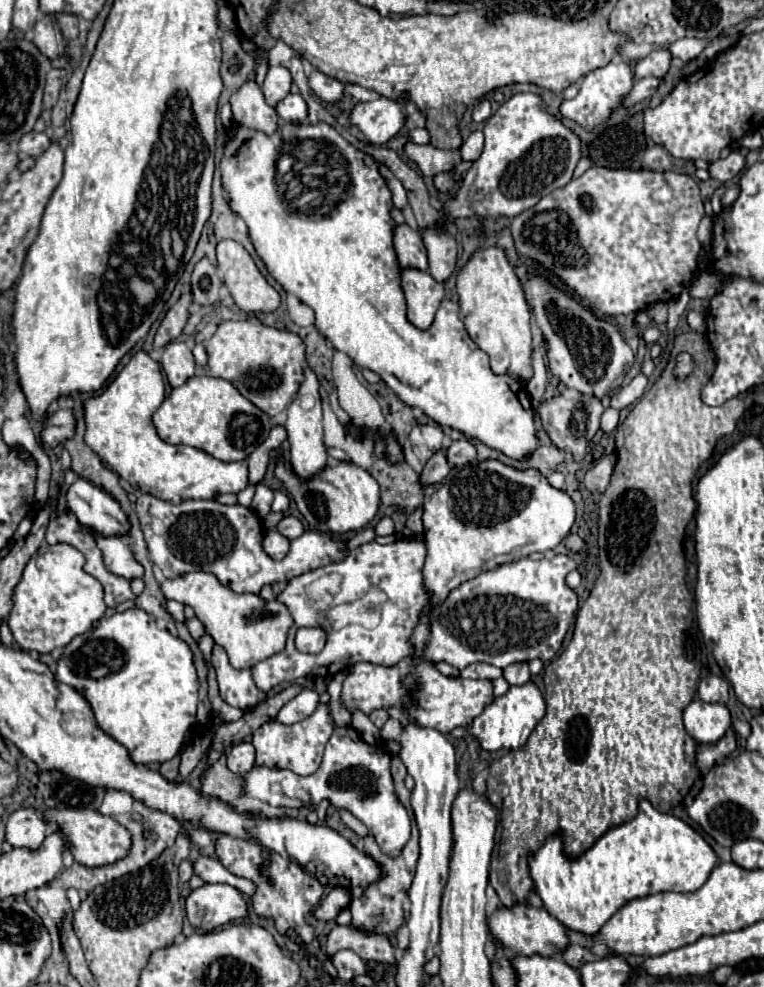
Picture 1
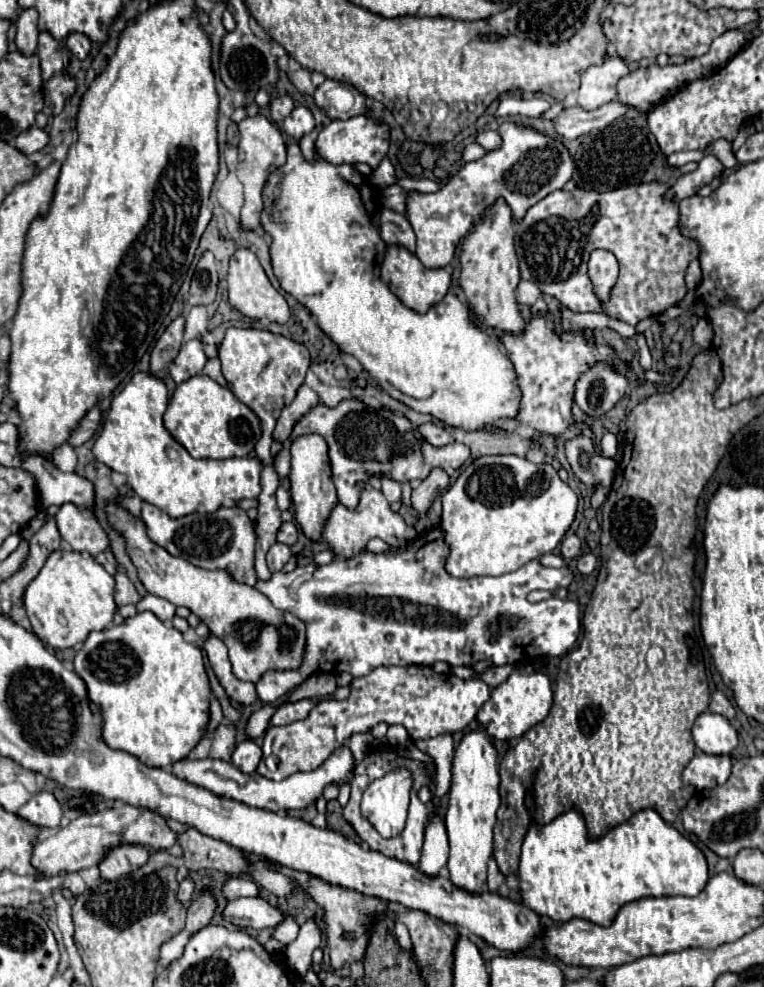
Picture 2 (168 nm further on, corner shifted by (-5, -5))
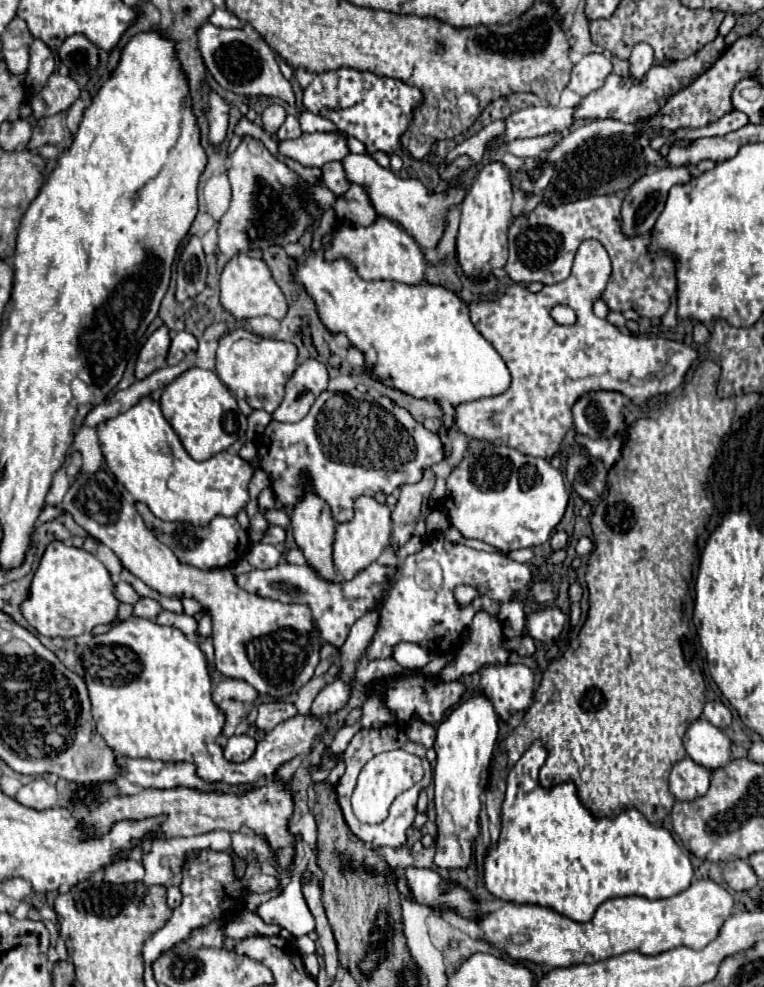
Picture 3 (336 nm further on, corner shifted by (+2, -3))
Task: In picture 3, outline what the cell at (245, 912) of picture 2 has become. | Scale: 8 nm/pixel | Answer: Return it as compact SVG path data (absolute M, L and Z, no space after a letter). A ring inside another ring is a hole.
M301 835L297 838L303 851L303 856L296 856L290 883L284 885L280 895L276 895L270 901L258 905L256 915L260 919L264 919L264 923L276 923L276 925L288 929L294 937L302 937L302 935L314 931L314 917L308 911L308 905L306 905L306 901L302 897L300 873L311 869L312 873L317 874L321 880L322 871L318 865L311 867L312 850L302 839Z

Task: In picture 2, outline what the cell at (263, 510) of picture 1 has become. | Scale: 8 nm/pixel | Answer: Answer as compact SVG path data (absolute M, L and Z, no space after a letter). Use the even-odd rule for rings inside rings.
M151 373L133 375L133 379L111 403L101 435L93 447L95 457L109 469L123 473L131 489L143 501L159 507L171 519L191 513L215 513L221 507L237 507L241 499L259 497L259 477L263 471L259 457L231 457L221 461L193 459L163 425L167 401L167 387L161 379L155 379ZM167 445L173 445L179 451L177 461L169 461L165 457Z

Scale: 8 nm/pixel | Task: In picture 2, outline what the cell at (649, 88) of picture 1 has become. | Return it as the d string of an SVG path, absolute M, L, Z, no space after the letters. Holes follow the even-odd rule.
M617 101L605 103L603 107L593 109L593 111L587 111L579 105L563 107L563 111L553 119L553 127L557 135L561 135L563 139L577 139L581 135L607 127L607 123L615 121L625 111L629 111L629 107L623 107Z

